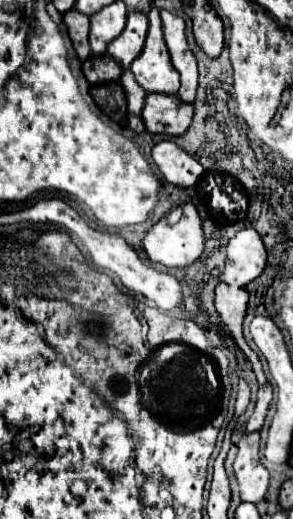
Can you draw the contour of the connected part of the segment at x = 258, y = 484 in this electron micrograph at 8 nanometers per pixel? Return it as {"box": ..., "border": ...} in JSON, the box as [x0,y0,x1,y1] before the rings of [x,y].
{"box":[234,435,268,503],"border":[[[242,435],[238,443],[238,455],[234,461],[234,473],[240,487],[240,499],[248,503],[258,503],[264,499],[268,489],[268,471],[260,463],[260,435]]]}

